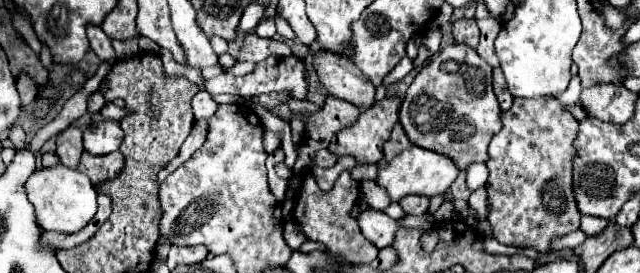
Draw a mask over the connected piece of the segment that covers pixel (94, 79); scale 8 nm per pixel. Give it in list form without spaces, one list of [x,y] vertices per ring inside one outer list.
[[[101,63],[96,74],[89,78],[85,85],[74,96],[67,100],[58,116],[40,129],[30,141],[31,149],[36,157],[36,169],[41,168],[41,148],[52,137],[57,137],[71,124],[87,113],[88,98],[98,91],[102,79],[109,73],[112,64]]]

